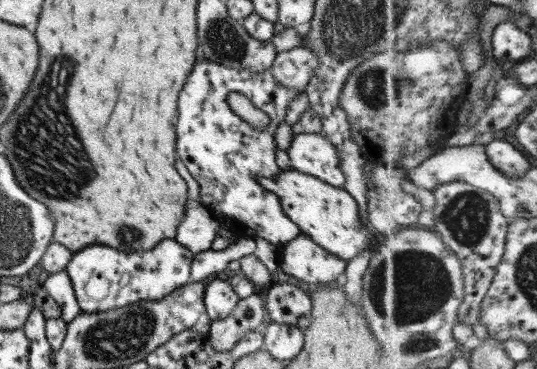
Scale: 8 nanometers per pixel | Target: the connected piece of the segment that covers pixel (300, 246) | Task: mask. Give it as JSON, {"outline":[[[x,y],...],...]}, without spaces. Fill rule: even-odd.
{"outline":[[[301,234],[281,245],[279,249],[279,265],[283,273],[290,276],[294,282],[331,284],[335,281],[337,275],[344,273],[346,262],[318,247],[313,243],[312,239]]]}

